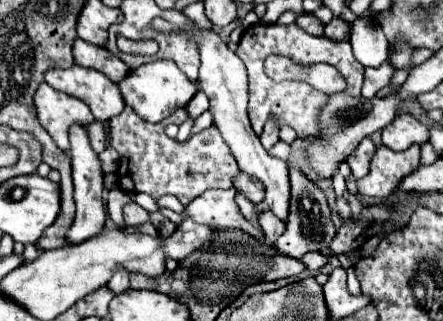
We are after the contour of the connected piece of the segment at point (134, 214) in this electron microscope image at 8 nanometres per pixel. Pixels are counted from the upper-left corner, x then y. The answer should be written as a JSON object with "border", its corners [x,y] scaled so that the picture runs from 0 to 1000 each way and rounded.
{"border":[[[300,626],[278,645],[278,676],[282,676],[282,701],[291,701],[291,707],[309,707],[309,701],[336,688],[336,664]]]}

